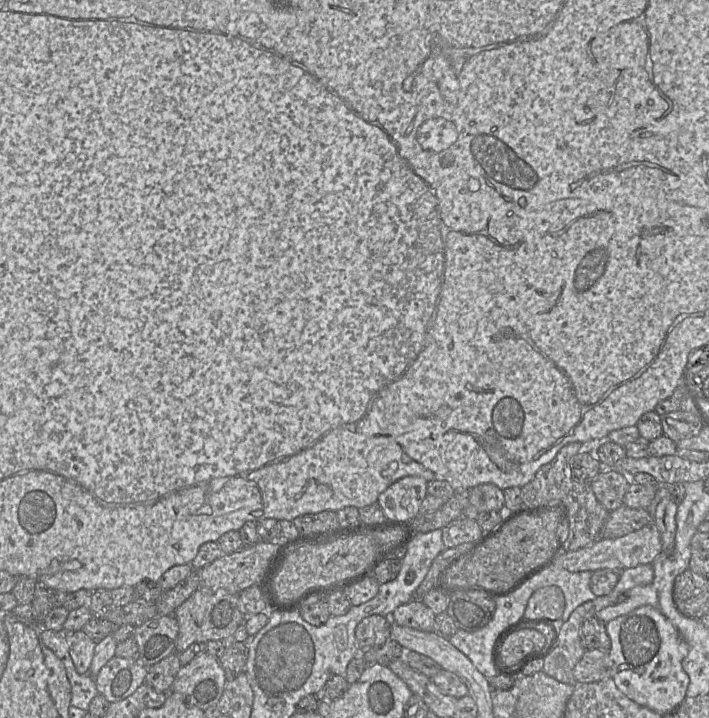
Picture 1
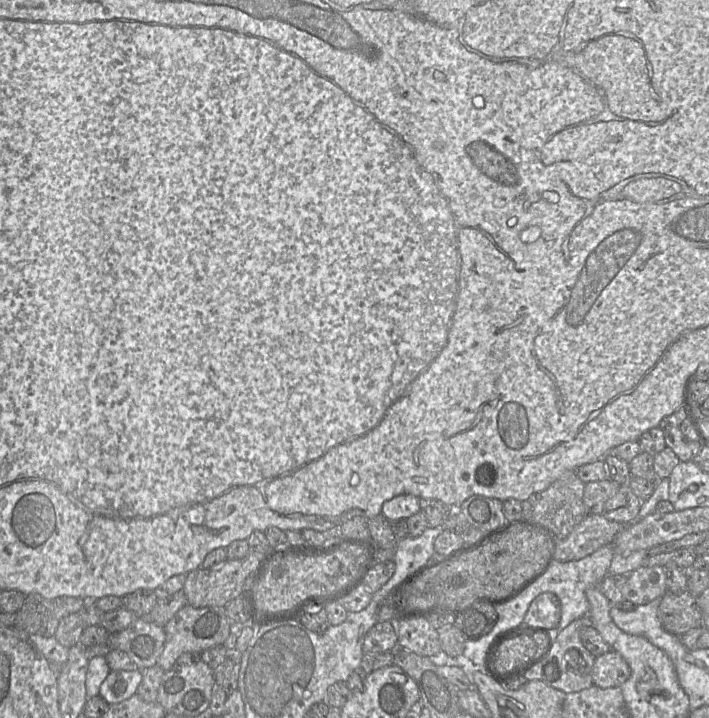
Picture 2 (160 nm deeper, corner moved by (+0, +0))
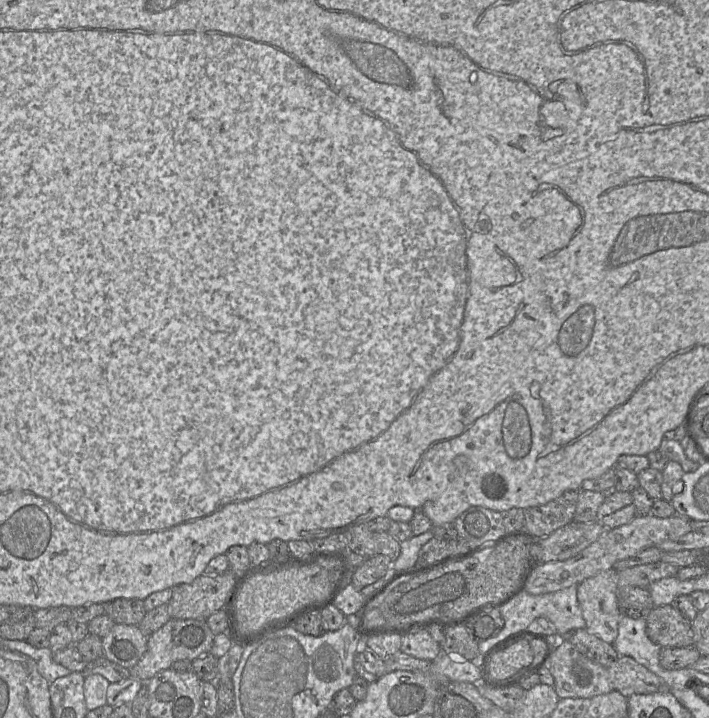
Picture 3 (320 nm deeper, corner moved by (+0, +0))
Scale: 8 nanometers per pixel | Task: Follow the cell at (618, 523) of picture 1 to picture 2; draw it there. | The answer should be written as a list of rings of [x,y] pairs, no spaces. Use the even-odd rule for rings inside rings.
[[[588,514],[565,538],[558,538],[555,548],[555,561],[566,562],[579,560],[597,551],[599,548],[611,545],[624,525],[608,520],[601,515]]]

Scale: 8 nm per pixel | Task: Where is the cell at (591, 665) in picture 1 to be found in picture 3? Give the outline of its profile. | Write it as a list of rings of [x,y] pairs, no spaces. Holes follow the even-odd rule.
[[[628,656],[618,657],[607,671],[613,691],[618,691],[626,698],[634,694],[669,691],[667,684],[659,676]]]

